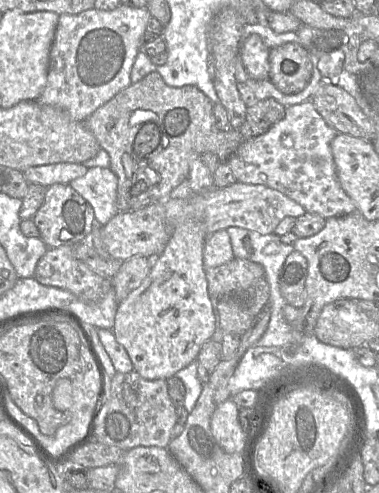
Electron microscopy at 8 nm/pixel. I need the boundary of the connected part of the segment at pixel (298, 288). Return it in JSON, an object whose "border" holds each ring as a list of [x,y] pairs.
{"border":[[[294,250],[279,272],[279,287],[287,304],[301,309],[306,300],[307,259]]]}

